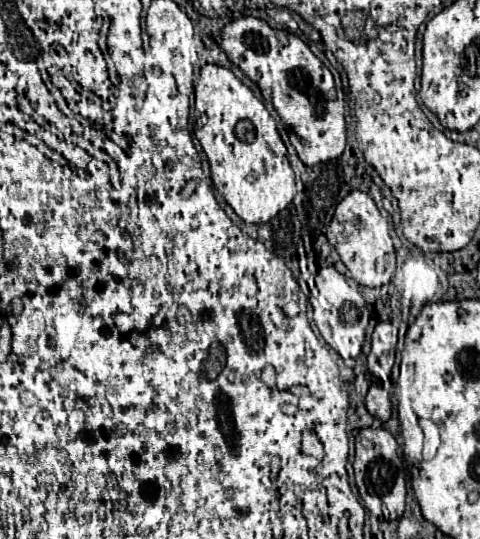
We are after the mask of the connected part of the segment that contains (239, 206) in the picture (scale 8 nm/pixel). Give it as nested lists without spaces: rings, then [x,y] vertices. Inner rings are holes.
[[[206,64],[202,68],[195,86],[194,116],[206,116],[206,120],[196,120],[196,138],[208,156],[214,188],[246,224],[264,224],[292,202],[296,196],[294,172],[290,168],[286,146],[278,134],[276,122],[266,106],[252,94],[252,90],[244,86],[230,70],[216,64]]]

